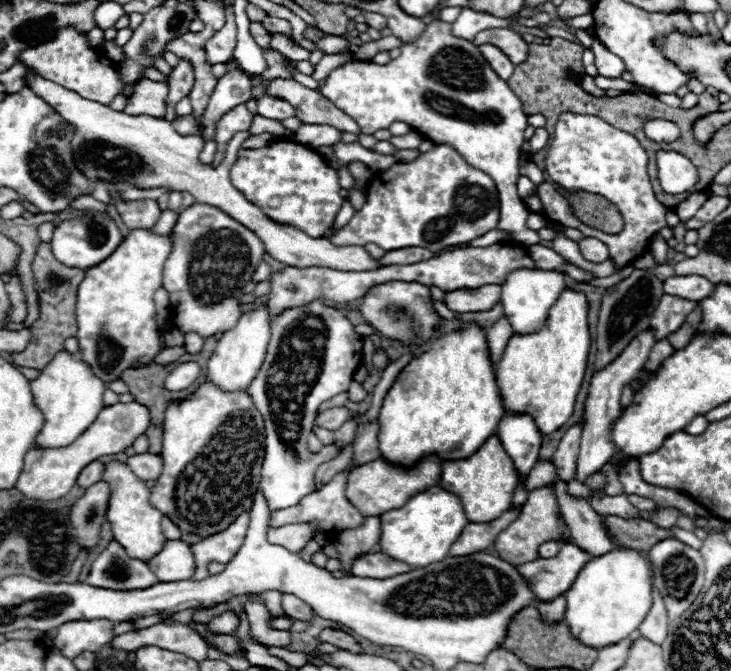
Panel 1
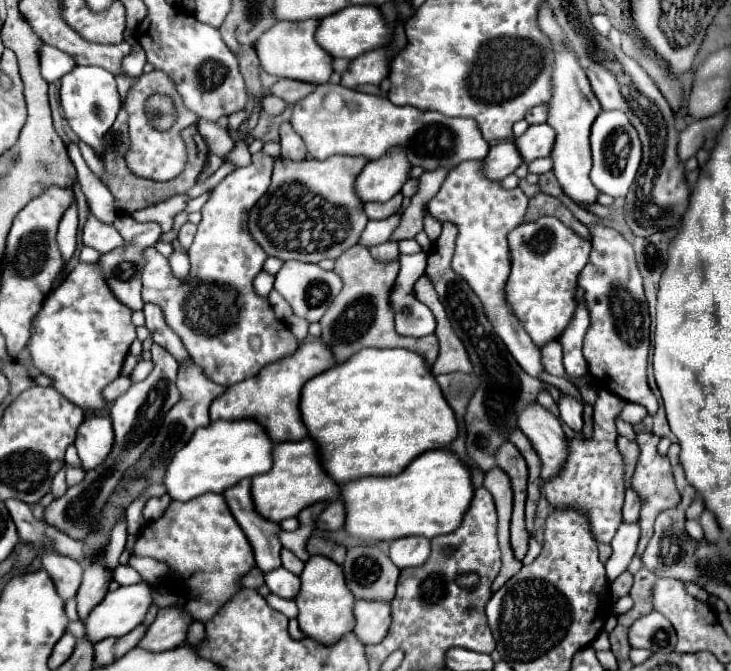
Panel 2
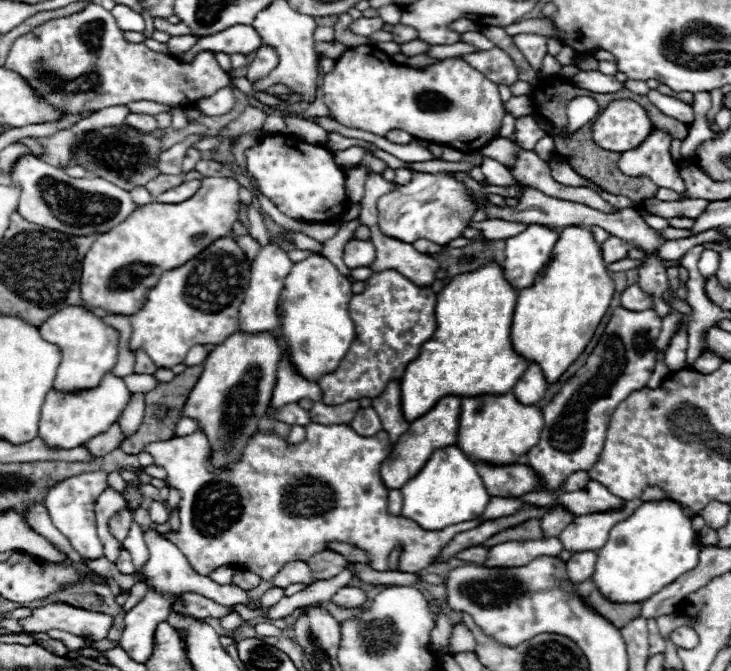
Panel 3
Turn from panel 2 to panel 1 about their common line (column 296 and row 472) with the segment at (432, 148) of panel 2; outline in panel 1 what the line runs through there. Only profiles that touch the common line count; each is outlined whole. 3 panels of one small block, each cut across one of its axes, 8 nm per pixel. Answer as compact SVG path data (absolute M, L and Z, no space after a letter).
M112 460L104 464L102 480L106 480L110 486L108 522L112 526L114 540L122 544L130 556L136 556L138 560L148 562L148 556L154 556L154 552L160 552L166 540L160 528L162 512L150 504L150 488L144 484L144 480L136 478L136 474L130 470L126 462L120 462L120 460Z

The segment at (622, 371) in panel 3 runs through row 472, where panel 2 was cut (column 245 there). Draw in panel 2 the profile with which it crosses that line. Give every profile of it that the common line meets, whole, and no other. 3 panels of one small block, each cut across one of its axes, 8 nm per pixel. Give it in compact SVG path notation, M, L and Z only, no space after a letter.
M202 494L188 502L172 500L162 518L148 522L138 534L132 556L148 556L166 562L172 568L172 578L184 578L190 590L198 590L198 598L186 602L186 610L200 622L208 622L214 612L240 590L240 576L254 568L252 546L228 510L222 494Z

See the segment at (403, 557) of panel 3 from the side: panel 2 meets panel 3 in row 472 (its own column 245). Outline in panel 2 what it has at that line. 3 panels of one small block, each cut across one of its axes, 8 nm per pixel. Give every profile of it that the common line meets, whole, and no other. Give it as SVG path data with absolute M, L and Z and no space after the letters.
M258 152L252 156L250 166L236 168L214 188L202 208L202 222L190 246L192 266L186 278L176 278L168 260L156 248L148 248L148 266L144 266L142 276L144 302L162 308L166 324L180 336L204 376L222 386L256 376L260 368L300 346L286 322L274 316L268 298L258 296L252 286L268 256L248 232L248 214L268 190L272 166L274 158Z

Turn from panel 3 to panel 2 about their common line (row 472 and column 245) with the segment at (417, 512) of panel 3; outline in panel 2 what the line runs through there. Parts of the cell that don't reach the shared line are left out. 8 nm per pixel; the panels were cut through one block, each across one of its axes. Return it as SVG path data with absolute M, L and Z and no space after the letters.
M216 420L204 428L198 428L190 442L176 452L172 458L164 484L172 500L192 500L206 492L224 492L238 484L242 478L254 478L272 468L272 448L274 442L266 428L248 420Z

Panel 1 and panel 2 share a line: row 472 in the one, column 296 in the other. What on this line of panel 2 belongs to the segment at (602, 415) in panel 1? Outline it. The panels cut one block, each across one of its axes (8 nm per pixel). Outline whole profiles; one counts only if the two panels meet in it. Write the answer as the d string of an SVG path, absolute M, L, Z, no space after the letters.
M276 568L264 574L264 582L270 588L270 592L282 596L282 598L294 598L300 588L300 578L286 568Z

